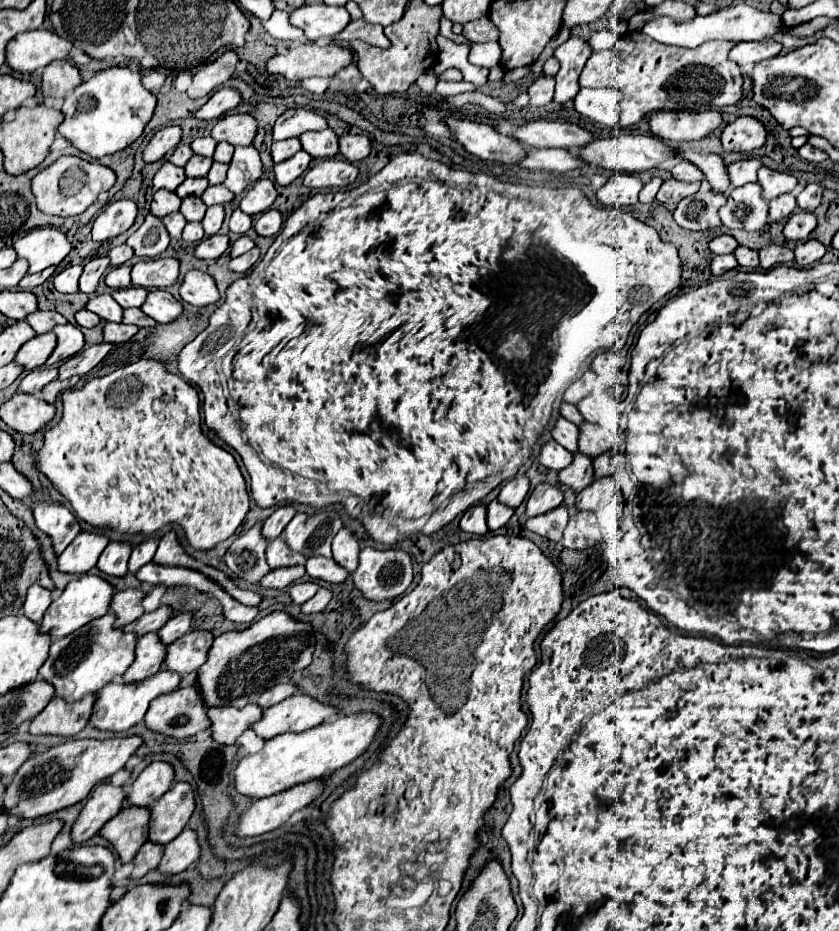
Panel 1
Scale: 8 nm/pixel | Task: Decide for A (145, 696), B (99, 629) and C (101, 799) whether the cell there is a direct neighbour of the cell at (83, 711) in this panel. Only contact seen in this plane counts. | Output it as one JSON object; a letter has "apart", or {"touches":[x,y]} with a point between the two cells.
{"A":{"touches":[92,708]},"B":{"touches":[76,700]},"C":"apart"}

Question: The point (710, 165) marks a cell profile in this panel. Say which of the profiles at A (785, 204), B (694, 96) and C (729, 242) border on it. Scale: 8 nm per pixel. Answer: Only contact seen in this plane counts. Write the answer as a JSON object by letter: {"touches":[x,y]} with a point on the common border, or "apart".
{"A":"apart","B":"apart","C":"apart"}

